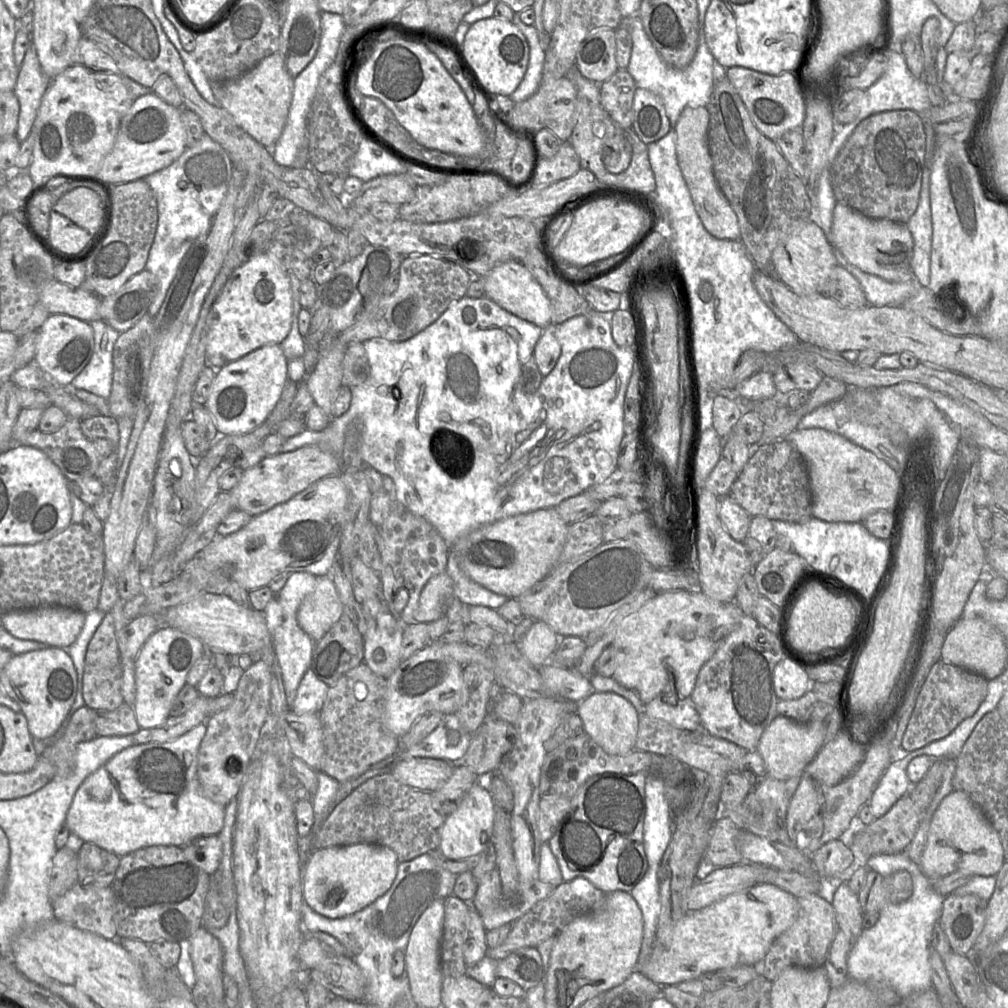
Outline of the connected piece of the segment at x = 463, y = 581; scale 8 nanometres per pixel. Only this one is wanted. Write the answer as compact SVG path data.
M451 549L447 560L446 572L453 580L454 595L467 605L498 609L509 600L507 596L494 593L473 581L460 567L457 561L457 554L452 552Z

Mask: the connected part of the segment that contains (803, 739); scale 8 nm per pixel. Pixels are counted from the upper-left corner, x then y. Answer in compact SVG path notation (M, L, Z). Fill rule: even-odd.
M777 715L762 733L756 751L762 757L766 774L786 780L801 775L824 745L824 721L799 723L783 715Z

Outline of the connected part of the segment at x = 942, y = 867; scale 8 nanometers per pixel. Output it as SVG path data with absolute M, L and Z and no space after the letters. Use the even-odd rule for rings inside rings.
M953 790L942 799L934 811L926 845L918 865L929 879L957 871L970 875L997 875L1005 862L998 832L969 795Z

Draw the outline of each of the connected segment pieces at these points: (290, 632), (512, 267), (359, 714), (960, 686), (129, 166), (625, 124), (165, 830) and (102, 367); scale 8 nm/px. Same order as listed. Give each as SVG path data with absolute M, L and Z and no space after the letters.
M291 572L285 585L273 597L263 610L272 645L281 670L286 702L290 709L296 696L298 686L305 672L309 669L312 650L316 642L305 633L297 623L296 614L303 598L312 592L317 583L317 576L309 572Z
M509 260L502 262L486 274L483 280L484 297L492 300L501 308L541 328L551 324L552 309L550 300L540 283L521 261Z
M364 662L346 672L335 685L329 687L324 704L319 711L324 744L321 771L337 782L341 783L361 775L376 763L397 752L399 737L390 732L383 722L387 687L387 679L373 673Z
M942 660L936 662L917 697L902 738L903 749L911 752L947 736L961 721L977 710L985 699L987 690L988 680L985 677Z
M151 91L134 100L121 120L115 144L96 175L86 174L105 187L144 179L170 166L188 148L181 119L182 108L167 104Z
M620 70L599 85L602 106L622 128L632 128L636 82L627 70Z
M201 723L174 740L133 745L115 754L75 792L64 823L70 833L119 857L150 846L183 847L198 837L217 835L223 828L225 807L204 795L197 776L198 749L206 730Z
M103 320L90 322L94 350L90 361L72 380L71 387L82 389L108 400L113 382L113 348L120 333Z

